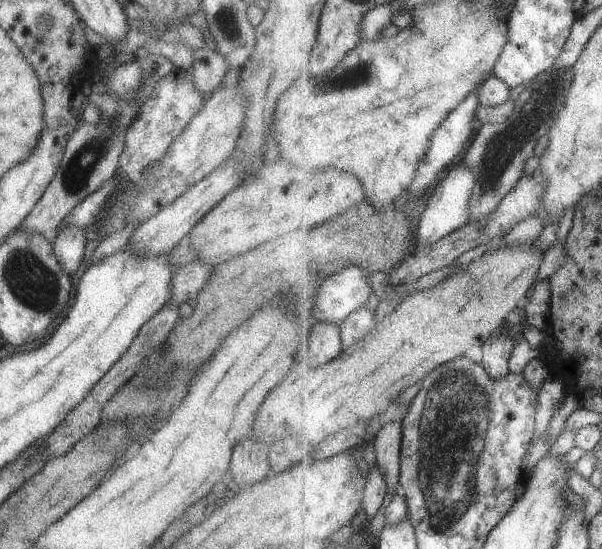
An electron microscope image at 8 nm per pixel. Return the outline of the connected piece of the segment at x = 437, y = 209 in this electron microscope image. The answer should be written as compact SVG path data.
M463 161L454 164L448 172L446 178L434 189L425 211L418 220L417 232L414 236L416 246L414 252L420 249L428 249L447 235L453 234L456 230L463 228L469 220L469 201L475 186L476 178L471 172L469 165Z

